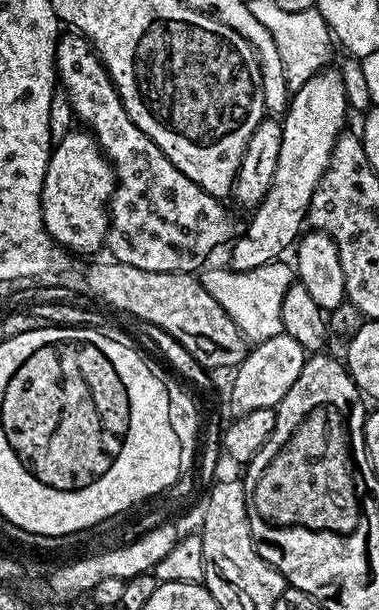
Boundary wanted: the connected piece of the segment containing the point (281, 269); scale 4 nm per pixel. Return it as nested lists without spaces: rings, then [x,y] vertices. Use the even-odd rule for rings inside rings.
[[[278,259],[254,269],[232,267],[208,269],[206,268],[200,274],[201,285],[216,299],[219,307],[223,307],[227,315],[231,315],[231,319],[246,339],[253,343],[260,343],[283,331],[281,328],[283,297],[295,283],[295,269],[290,262],[288,265],[285,259]]]

